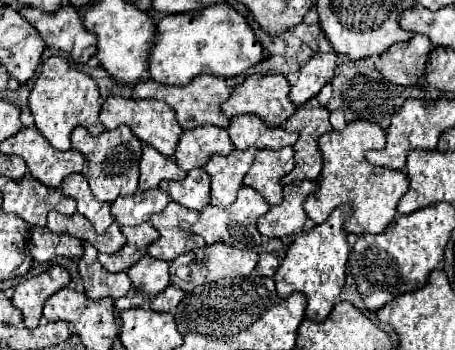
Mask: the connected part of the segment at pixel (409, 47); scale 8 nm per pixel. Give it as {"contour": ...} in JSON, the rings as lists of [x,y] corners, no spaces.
{"contour":[[[416,34],[408,42],[398,42],[390,46],[380,56],[376,68],[392,84],[414,86],[424,76],[424,66],[428,62],[430,52],[432,52],[432,42],[428,42],[428,38],[424,38],[422,34]]]}

